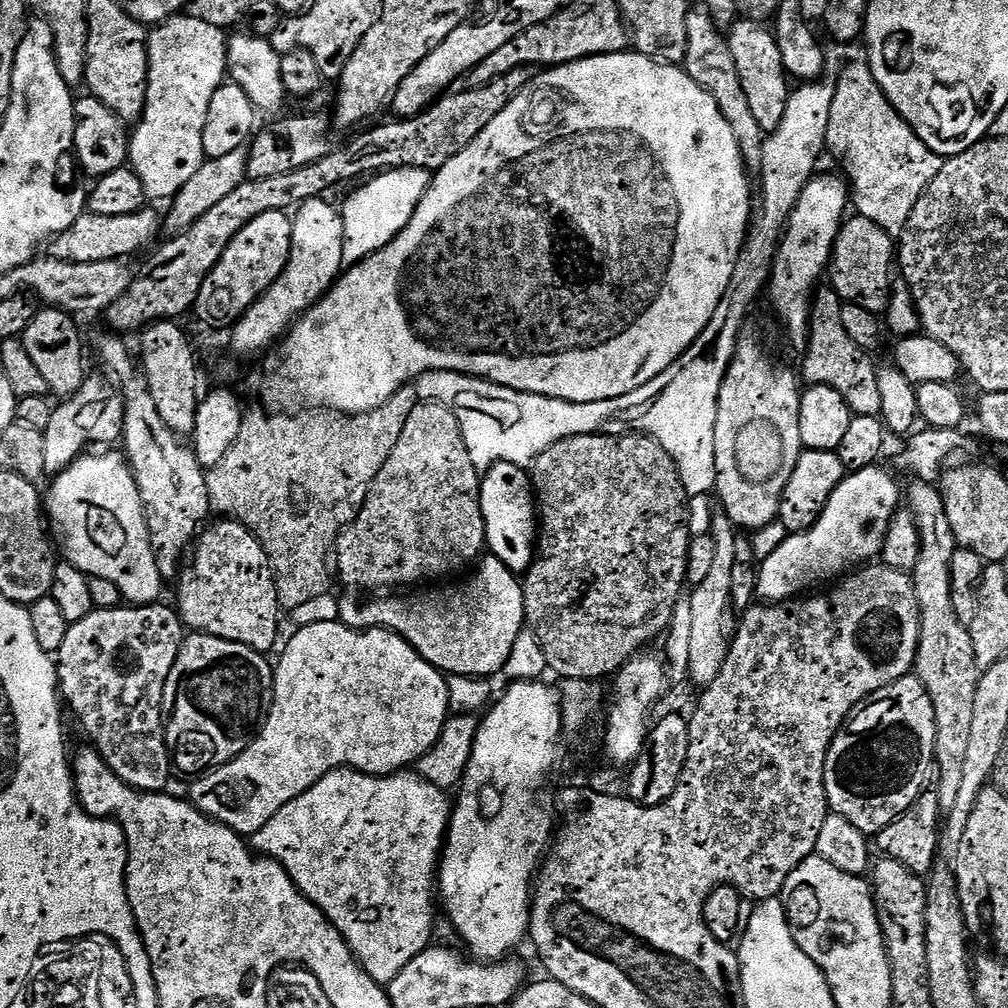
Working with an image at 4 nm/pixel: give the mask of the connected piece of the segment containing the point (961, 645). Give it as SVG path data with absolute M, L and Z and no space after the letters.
M913 479L912 485L906 488L906 508L915 519L917 534L920 537L920 553L917 564L910 571L914 594L920 611L920 641L916 647L915 675L926 686L930 694L930 702L934 702L934 718L936 719L936 754L935 771L940 771L941 809L951 808L954 798L958 798L958 789L962 783L962 765L966 763L966 750L970 743L970 725L974 718L974 694L978 690L981 669L976 667L974 650L976 641L970 638L968 625L958 622L954 614L954 604L950 602L950 562L958 547L954 532L950 530L950 522L946 519L946 508L942 502L942 494L936 484L927 484L925 480Z

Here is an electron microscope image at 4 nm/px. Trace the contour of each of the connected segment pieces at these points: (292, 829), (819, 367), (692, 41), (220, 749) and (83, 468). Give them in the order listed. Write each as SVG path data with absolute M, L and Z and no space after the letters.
M336 768L330 774L326 774L306 794L298 794L294 802L286 802L262 830L258 830L250 837L250 844L257 853L269 856L278 861L286 870L286 874L296 885L298 890L308 899L311 904L317 904L324 912L324 916L340 931L342 938L348 944L348 949L356 956L356 961L364 967L364 972L374 978L382 986L394 982L402 969L422 954L424 949L433 943L432 919L438 912L438 904L434 899L434 889L438 884L438 869L440 867L440 854L444 850L444 838L448 835L448 821L452 818L453 801L448 800L449 793L445 789L426 782L415 771L401 770L393 772L391 776L368 776L365 772L357 772L354 768Z
M830 286L817 287L812 293L808 309L808 339L804 354L802 380L805 385L821 384L838 390L838 394L842 394L842 398L846 398L849 408L857 416L881 415L882 397L878 392L878 364L872 361L873 353L871 351L860 348L858 342L854 342L850 339L850 334L846 334L846 329L842 326L842 301L840 295Z
M692 10L688 13L686 18L686 54L682 67L691 80L698 82L698 86L702 86L702 90L706 90L710 94L710 98L714 98L714 102L718 102L718 110L722 110L722 118L726 118L726 122L730 122L730 130L734 130L734 138L738 138L744 167L748 169L749 173L759 173L762 166L762 146L766 134L762 130L762 126L758 126L757 120L754 119L754 113L750 110L746 94L742 90L742 78L738 78L738 66L734 66L734 54L730 54L730 46L725 33L717 28L710 18L710 14L706 11Z
M206 632L185 635L164 687L166 739L170 759L177 773L185 772L188 778L199 777L238 758L238 754L242 754L242 750L254 742L256 735L264 729L274 698L276 678L268 659L265 653L255 652L250 646L210 636Z
M108 450L105 456L85 454L74 461L65 472L60 472L46 488L46 520L51 535L67 563L78 566L88 577L107 578L118 586L121 597L129 605L154 604L161 599L160 591L166 581L160 575L156 552L150 542L148 520L144 516L144 503L136 475L125 457L119 451Z

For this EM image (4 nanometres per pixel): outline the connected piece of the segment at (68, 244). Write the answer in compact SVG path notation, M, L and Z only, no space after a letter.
M152 206L139 208L134 214L114 214L103 216L85 211L64 232L54 237L47 245L47 255L54 260L68 262L106 262L107 260L124 260L135 252L140 252L156 235L162 232L162 216Z

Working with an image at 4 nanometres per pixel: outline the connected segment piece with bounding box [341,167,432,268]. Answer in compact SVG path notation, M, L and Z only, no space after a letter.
M404 167L385 169L361 183L341 207L343 218L343 262L352 267L364 257L384 248L408 224L416 212L418 202L431 184L431 173L424 168Z

